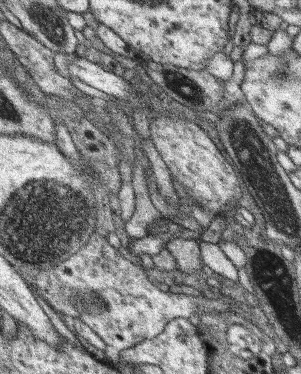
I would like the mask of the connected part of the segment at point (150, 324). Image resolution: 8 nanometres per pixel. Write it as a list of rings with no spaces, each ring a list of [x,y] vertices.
[[[93,233],[89,243],[70,256],[67,261],[57,265],[57,268],[39,271],[39,274],[29,278],[31,285],[37,286],[37,293],[47,298],[47,302],[69,320],[80,318],[97,332],[109,344],[116,349],[131,348],[139,345],[145,339],[160,336],[165,332],[165,327],[173,319],[189,318],[191,315],[202,316],[203,313],[219,313],[219,311],[231,310],[228,301],[224,298],[207,300],[207,298],[197,298],[197,296],[186,295],[169,290],[163,292],[157,287],[154,278],[147,276],[147,270],[139,265],[129,262],[123,258],[109,242],[107,237],[101,233]]]

